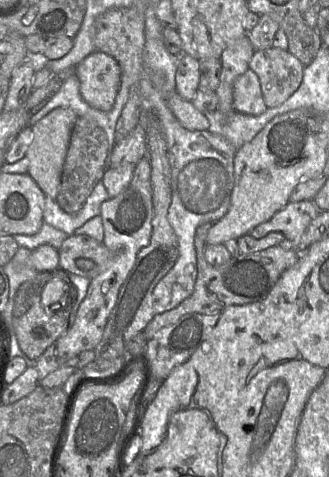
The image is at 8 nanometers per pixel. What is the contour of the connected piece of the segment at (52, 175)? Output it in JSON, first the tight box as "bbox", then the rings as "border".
{"bbox":[25,107,78,200],"border":[[[57,107],[32,126],[33,140],[25,155],[29,159],[28,174],[43,193],[54,200],[58,195],[71,132],[77,118],[78,115],[72,109]]]}

